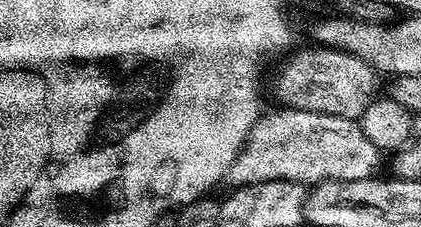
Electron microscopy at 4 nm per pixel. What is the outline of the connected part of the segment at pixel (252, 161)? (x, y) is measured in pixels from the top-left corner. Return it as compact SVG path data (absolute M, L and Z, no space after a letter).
M284 107L251 129L229 173L232 185L293 180L314 186L323 180L370 180L379 168L381 150L363 132L362 123L345 117Z

